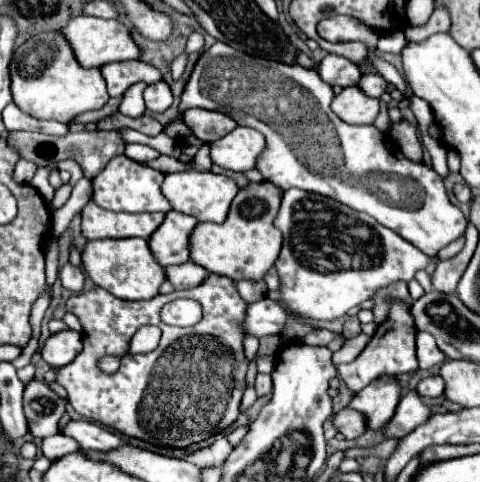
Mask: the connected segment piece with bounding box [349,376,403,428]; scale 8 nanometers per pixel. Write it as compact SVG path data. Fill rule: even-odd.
M381 376L363 388L349 406L367 416L369 428L379 428L393 416L393 410L401 398L401 390L403 386L397 382L397 378Z

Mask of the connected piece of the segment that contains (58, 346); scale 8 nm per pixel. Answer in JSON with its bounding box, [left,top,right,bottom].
[41,330,81,368]

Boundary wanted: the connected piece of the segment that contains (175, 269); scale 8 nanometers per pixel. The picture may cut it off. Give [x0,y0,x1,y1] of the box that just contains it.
[165,260,209,290]

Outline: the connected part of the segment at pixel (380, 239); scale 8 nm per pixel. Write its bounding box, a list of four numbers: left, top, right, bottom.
[267,188,432,320]

